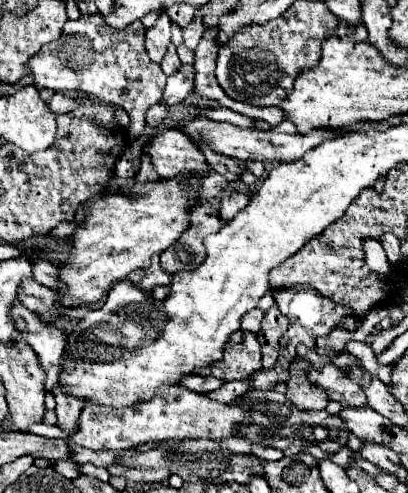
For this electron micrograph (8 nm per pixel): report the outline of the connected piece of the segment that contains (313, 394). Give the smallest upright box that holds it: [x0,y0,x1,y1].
[286,371,326,409]

